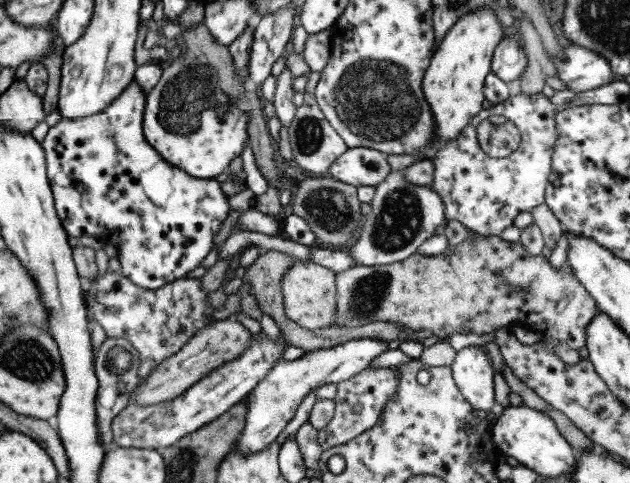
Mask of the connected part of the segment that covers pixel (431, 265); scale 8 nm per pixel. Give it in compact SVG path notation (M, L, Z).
M477 235L475 239L470 239L464 244L461 244L455 251L455 257L448 257L447 254L439 256L422 256L416 253L414 256L409 256L402 262L395 262L394 264L387 264L383 266L355 266L348 270L335 273L336 281L336 312L335 319L333 319L333 327L341 326L345 328L359 328L359 326L365 326L370 322L392 322L399 325L406 326L408 329L413 330L432 330L434 335L441 336L441 340L431 345L429 349L425 349L422 352L420 362L423 362L427 366L451 366L454 362L456 355L455 349L449 344L449 341L445 337L455 333L461 332L461 328L469 333L485 334L492 333L499 328L499 326L517 326L520 323L525 322L527 328L531 328L533 331L541 331L543 336L555 336L560 342L569 344L571 348L580 349L582 346L587 346L587 325L591 322L591 319L595 317L595 313L599 312L596 306L595 300L589 295L589 292L585 290L585 286L577 280L573 275L572 269L568 262L566 262L561 270L557 271L551 266L548 258L543 256L532 256L528 254L527 250L520 244L520 242L509 243L502 240L497 236L485 236Z

